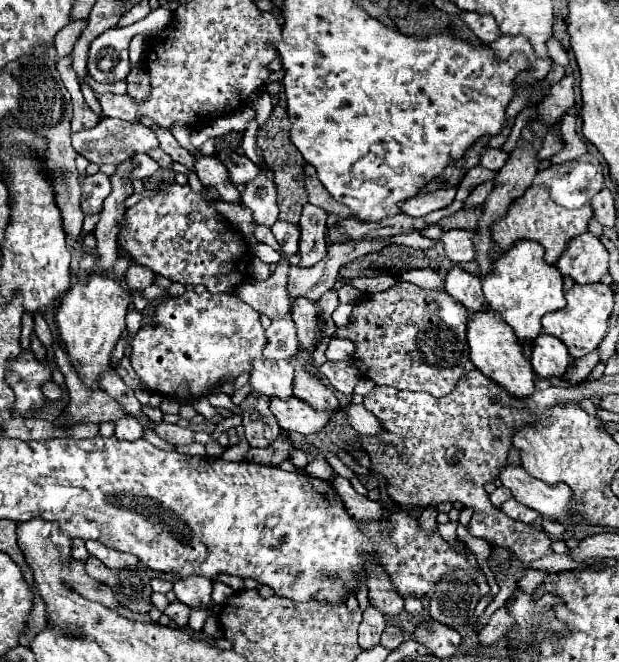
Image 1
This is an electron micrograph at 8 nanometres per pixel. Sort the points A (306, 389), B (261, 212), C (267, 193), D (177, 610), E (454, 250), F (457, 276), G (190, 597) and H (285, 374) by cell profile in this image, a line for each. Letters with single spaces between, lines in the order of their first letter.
A
B C
D
E
F
G
H

